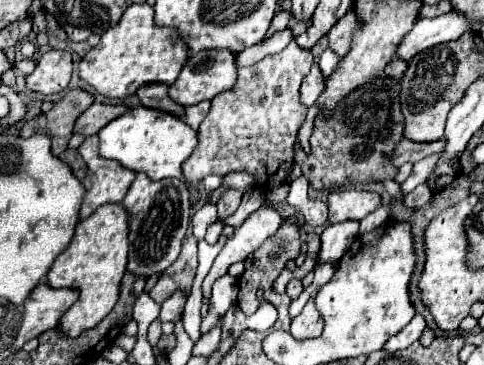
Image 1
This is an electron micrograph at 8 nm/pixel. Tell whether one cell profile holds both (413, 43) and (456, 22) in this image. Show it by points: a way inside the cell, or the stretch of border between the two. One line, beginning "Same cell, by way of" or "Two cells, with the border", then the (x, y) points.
Same cell, by way of (422, 35)

